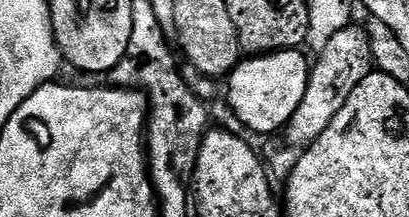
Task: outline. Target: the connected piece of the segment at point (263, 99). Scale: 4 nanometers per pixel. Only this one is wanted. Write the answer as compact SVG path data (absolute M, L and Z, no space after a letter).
M302 51L269 52L255 54L250 58L240 59L235 69L226 77L227 100L239 120L255 132L275 132L286 129L293 118L301 98L305 98L309 60L302 56Z

